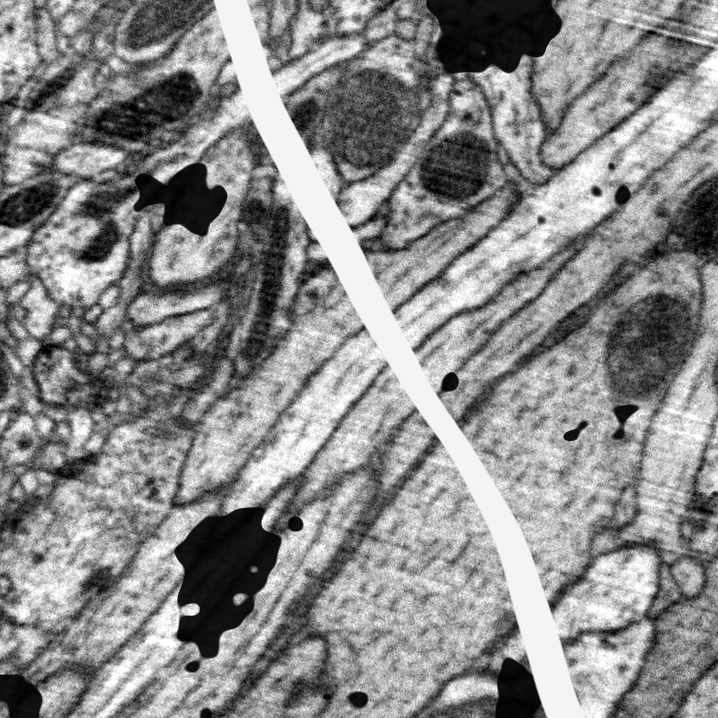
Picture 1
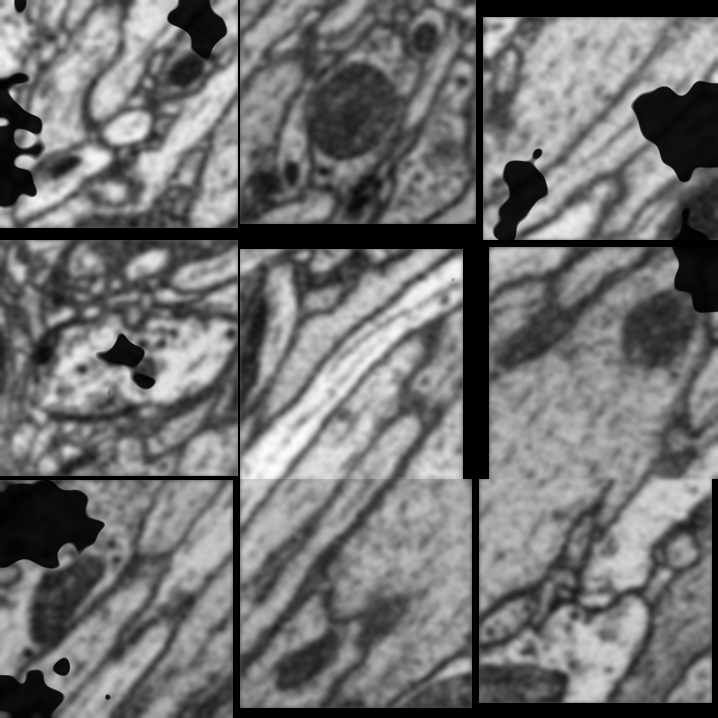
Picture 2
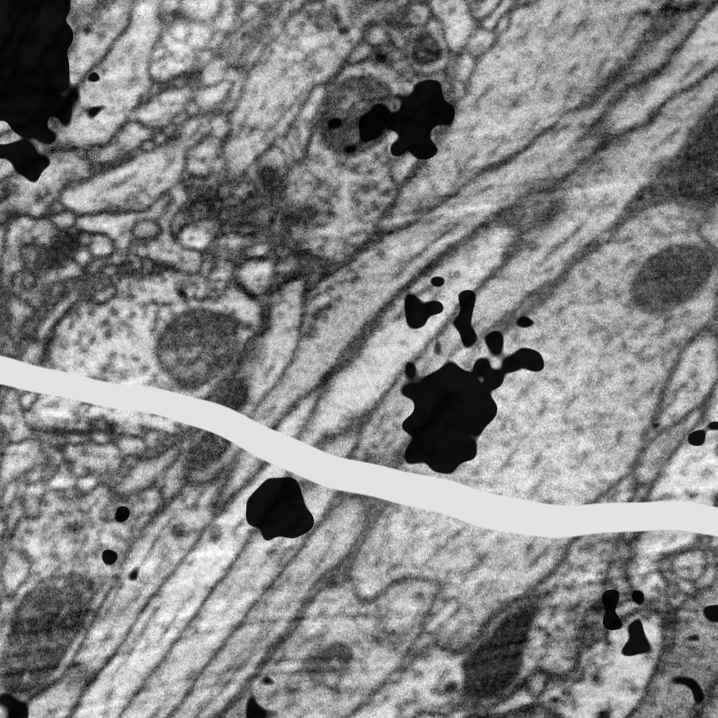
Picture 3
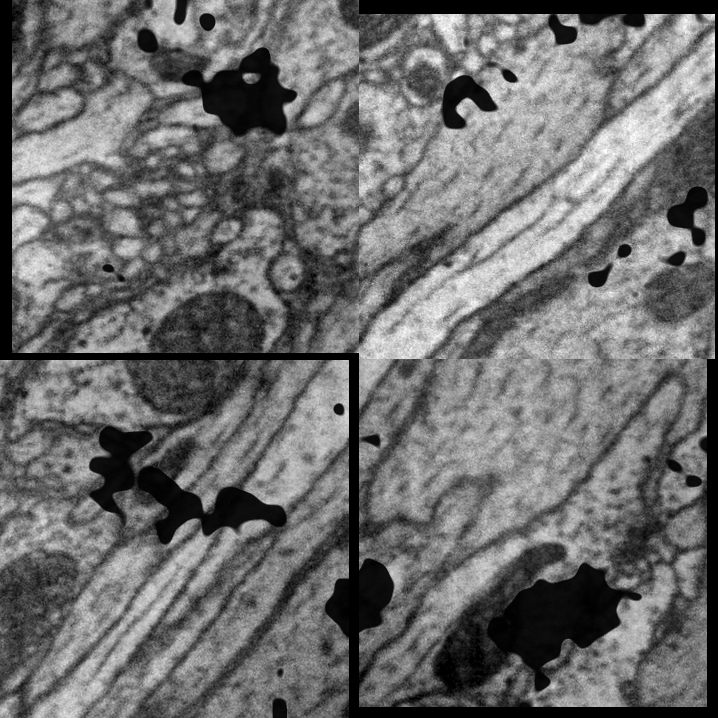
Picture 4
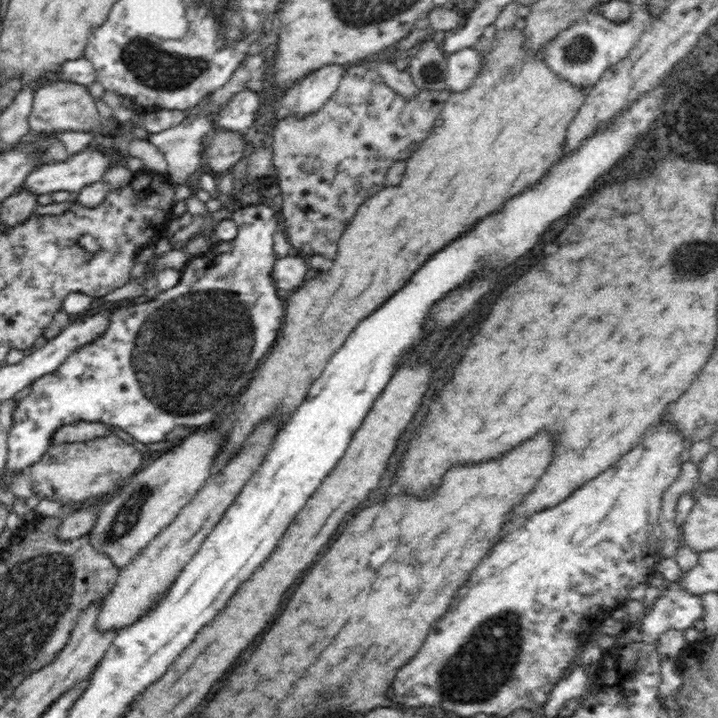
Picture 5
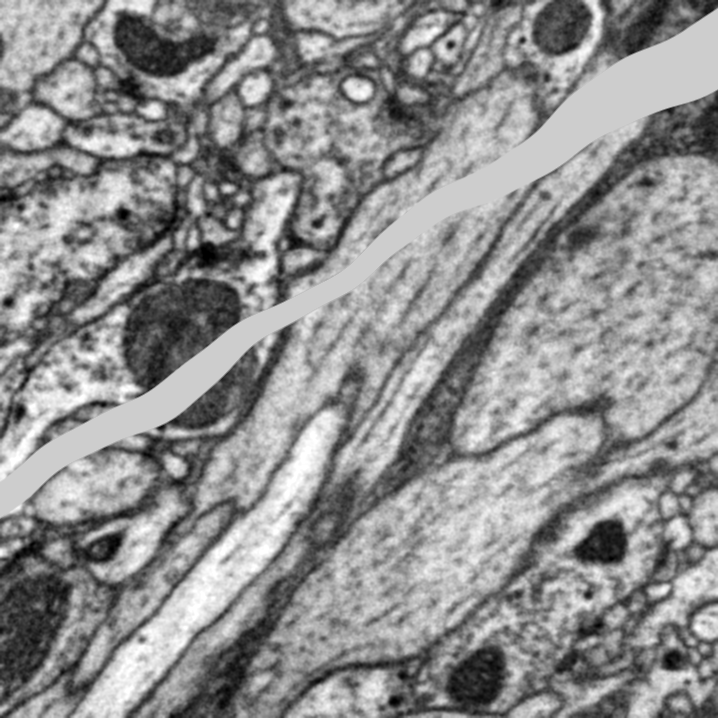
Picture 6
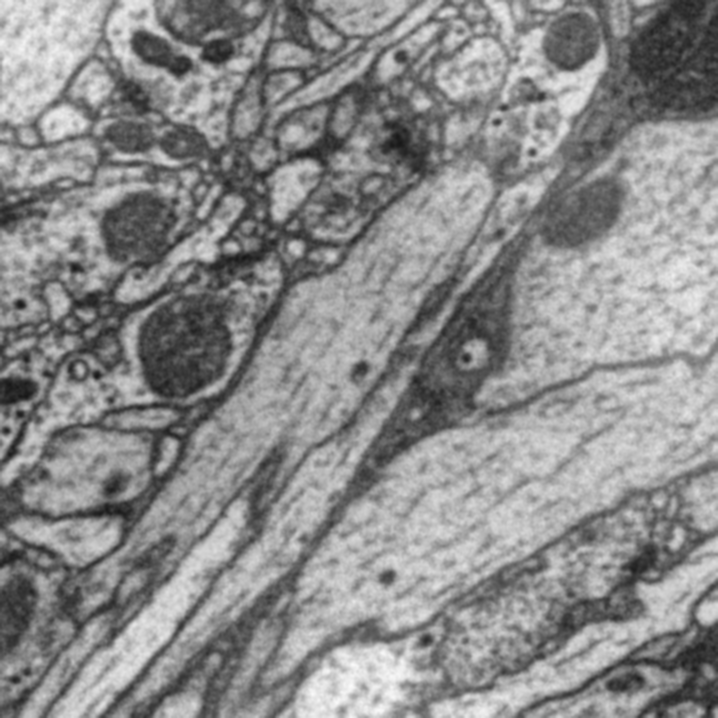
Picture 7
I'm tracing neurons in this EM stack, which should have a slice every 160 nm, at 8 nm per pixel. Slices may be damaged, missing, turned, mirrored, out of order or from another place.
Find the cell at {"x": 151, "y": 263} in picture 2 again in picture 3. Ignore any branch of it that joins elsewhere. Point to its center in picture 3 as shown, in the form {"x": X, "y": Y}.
{"x": 197, "y": 236}

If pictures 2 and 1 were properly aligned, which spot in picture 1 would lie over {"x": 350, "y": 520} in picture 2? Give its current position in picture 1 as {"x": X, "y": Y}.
{"x": 351, "y": 534}

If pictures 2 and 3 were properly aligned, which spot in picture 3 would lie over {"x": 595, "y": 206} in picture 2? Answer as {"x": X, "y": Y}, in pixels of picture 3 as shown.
{"x": 595, "y": 171}

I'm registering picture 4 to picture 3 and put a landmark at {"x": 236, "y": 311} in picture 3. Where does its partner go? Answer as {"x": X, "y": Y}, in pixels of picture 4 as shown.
{"x": 246, "y": 315}

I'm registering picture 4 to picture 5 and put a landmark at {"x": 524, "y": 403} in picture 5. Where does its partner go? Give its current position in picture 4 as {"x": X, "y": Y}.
{"x": 512, "y": 392}

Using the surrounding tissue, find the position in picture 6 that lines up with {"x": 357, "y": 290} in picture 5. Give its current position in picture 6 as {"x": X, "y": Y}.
{"x": 363, "y": 300}

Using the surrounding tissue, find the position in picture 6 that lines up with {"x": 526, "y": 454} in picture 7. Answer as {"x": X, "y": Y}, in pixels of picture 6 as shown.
{"x": 531, "y": 463}

